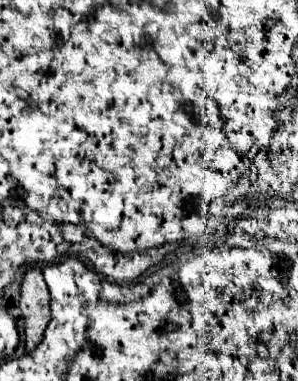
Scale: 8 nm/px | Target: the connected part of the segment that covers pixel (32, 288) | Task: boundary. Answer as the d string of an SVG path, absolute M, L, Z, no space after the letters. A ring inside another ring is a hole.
M30 268L20 288L20 310L24 316L26 352L32 352L42 340L44 328L50 322L50 292L42 278L42 270Z

